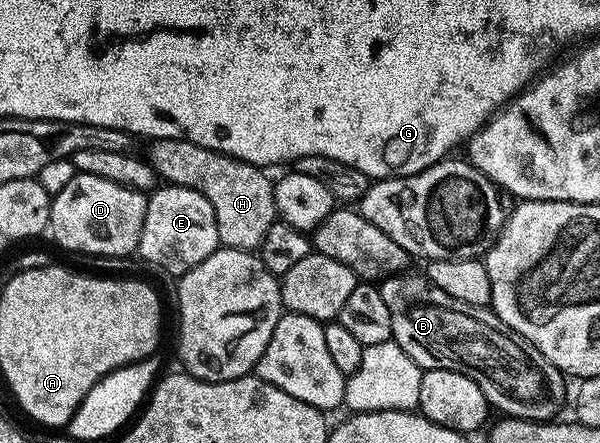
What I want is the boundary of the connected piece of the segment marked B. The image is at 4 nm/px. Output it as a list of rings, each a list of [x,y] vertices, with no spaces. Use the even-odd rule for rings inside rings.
[[[402,270],[400,273],[394,273],[380,280],[379,286],[383,301],[387,304],[387,310],[391,313],[391,329],[393,330],[392,342],[399,345],[399,349],[403,349],[403,353],[407,353],[407,357],[411,357],[411,361],[415,361],[422,372],[434,371],[435,369],[451,369],[463,373],[467,377],[471,377],[471,381],[475,381],[475,385],[479,385],[479,389],[483,389],[483,397],[487,400],[490,408],[497,407],[502,416],[510,419],[535,419],[538,421],[553,421],[558,418],[557,410],[565,403],[565,382],[566,376],[551,361],[547,361],[547,357],[543,357],[543,353],[539,353],[539,349],[535,349],[535,345],[531,345],[531,341],[527,341],[519,333],[515,333],[515,329],[511,329],[499,318],[489,307],[476,307],[475,305],[467,305],[467,301],[455,301],[455,297],[450,297],[448,293],[443,293],[443,289],[439,289],[434,283],[430,283],[428,277],[420,270],[407,271]]]

